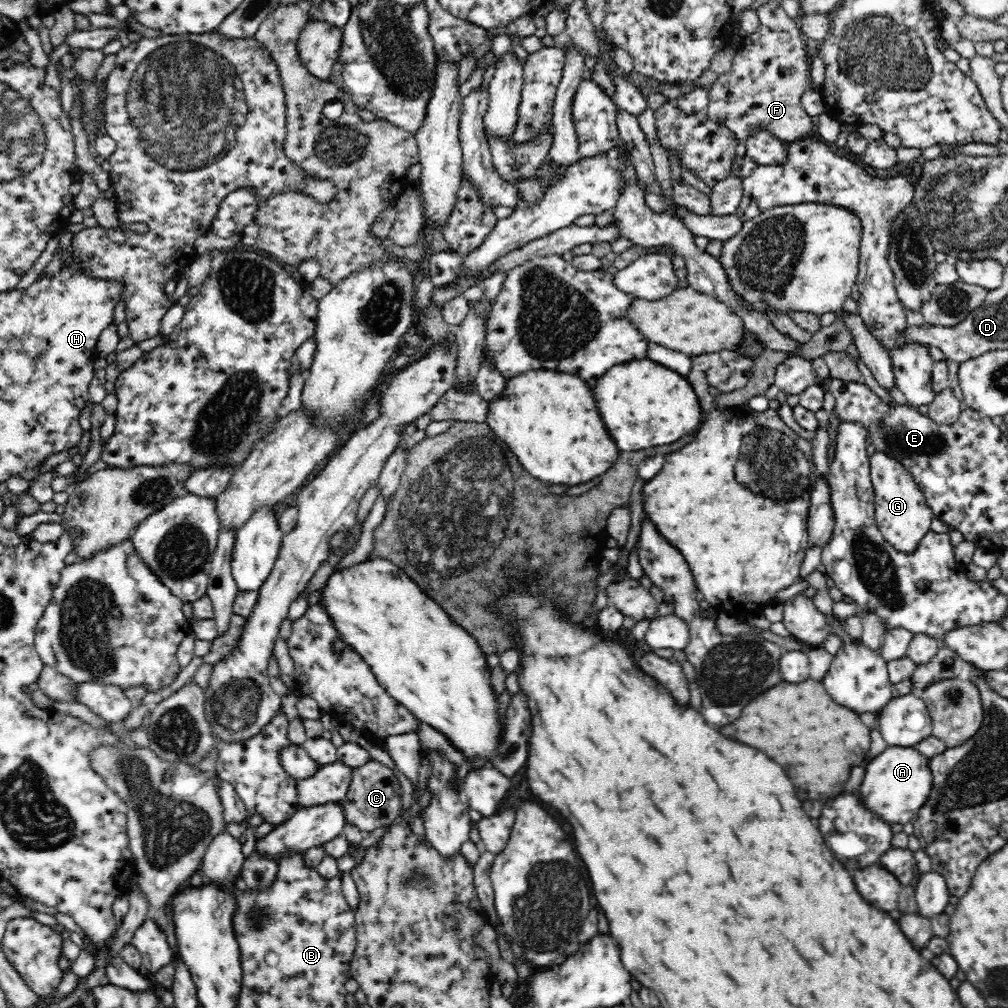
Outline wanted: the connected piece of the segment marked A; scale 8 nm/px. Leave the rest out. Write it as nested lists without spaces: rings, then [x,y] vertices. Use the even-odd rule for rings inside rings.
[[[890,747],[876,756],[862,780],[860,786],[861,802],[865,808],[872,813],[876,813],[884,821],[892,824],[906,824],[911,822],[914,814],[923,808],[928,801],[928,796],[932,791],[934,776],[929,768],[929,759],[923,756],[913,747]]]

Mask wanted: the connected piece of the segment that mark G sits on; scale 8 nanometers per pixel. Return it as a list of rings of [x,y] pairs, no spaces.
[[[874,452],[869,458],[869,465],[875,494],[875,518],[880,532],[896,551],[906,554],[916,551],[920,540],[930,532],[930,523],[935,517],[926,503],[924,493],[918,488],[910,471],[885,452]]]

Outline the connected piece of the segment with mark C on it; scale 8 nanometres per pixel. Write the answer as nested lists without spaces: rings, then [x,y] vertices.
[[[376,761],[368,762],[353,769],[352,781],[341,803],[345,811],[346,823],[358,826],[363,834],[372,832],[375,828],[389,826],[394,823],[402,810],[402,786],[394,772]]]

